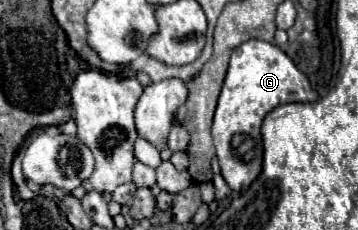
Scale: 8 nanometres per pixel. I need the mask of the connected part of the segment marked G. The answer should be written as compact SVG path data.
M248 40L242 46L234 48L230 54L230 66L226 72L226 80L218 98L218 108L214 114L214 124L212 124L212 138L214 138L214 148L216 156L222 168L222 176L226 184L232 188L232 192L242 192L246 190L260 174L262 168L262 136L260 136L260 126L264 116L280 106L280 104L290 104L290 102L316 102L318 94L312 90L308 78L294 66L294 62L280 50L280 46L264 40Z

